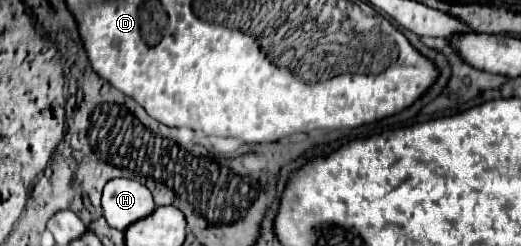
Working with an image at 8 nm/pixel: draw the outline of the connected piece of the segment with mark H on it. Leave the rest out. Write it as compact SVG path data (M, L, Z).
M115 178L103 188L103 212L109 226L127 230L133 222L153 214L155 202L147 186L137 180Z

